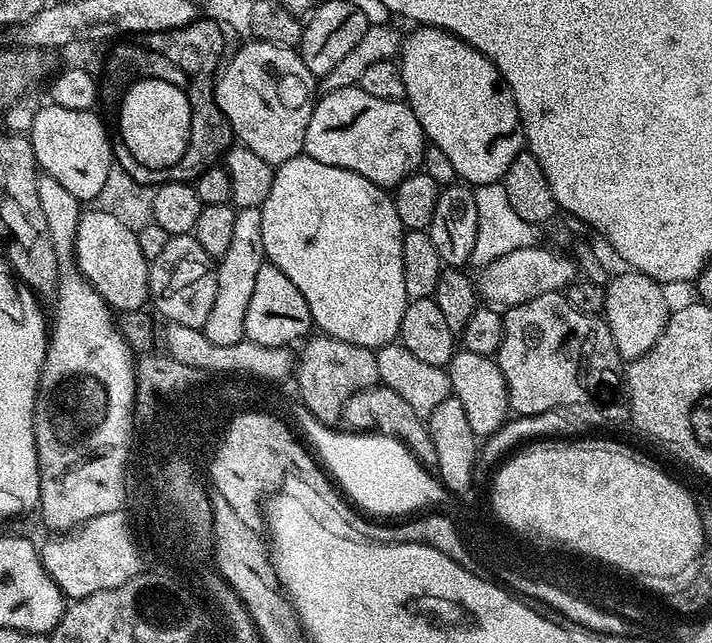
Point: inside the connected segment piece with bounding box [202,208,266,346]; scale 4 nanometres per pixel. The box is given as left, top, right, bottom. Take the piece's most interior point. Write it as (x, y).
(236, 270)

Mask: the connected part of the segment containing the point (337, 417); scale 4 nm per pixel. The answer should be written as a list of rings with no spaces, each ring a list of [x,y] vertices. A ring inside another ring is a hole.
[[[323,334],[313,335],[304,346],[300,354],[298,352],[298,363],[294,368],[296,388],[300,391],[298,400],[324,424],[339,425],[344,407],[353,394],[380,384],[376,353],[373,349],[354,346],[350,342],[342,342],[338,338]]]

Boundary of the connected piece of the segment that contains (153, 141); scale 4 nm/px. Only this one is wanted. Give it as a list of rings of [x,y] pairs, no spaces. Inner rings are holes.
[[[158,78],[133,80],[118,101],[120,140],[124,148],[144,167],[163,170],[174,166],[186,154],[192,115],[187,91]]]

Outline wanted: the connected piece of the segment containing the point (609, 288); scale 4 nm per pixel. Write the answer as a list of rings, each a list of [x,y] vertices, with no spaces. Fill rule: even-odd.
[[[624,270],[621,276],[613,275],[608,280],[604,293],[606,306],[602,319],[614,338],[621,361],[631,362],[642,358],[658,342],[670,315],[665,289],[660,281],[635,270]]]

